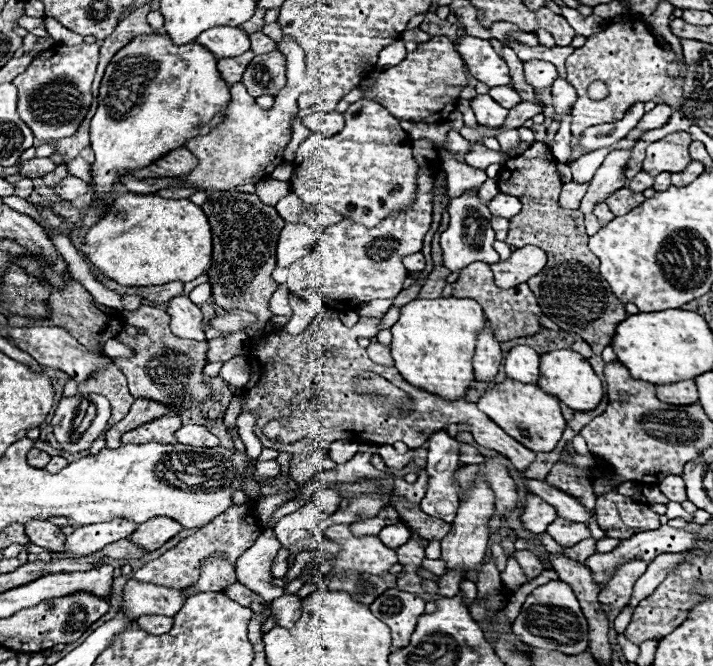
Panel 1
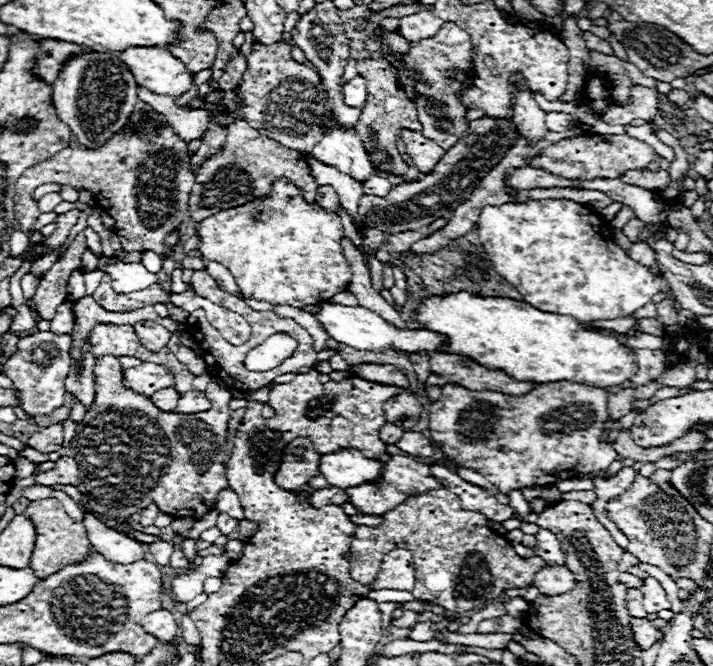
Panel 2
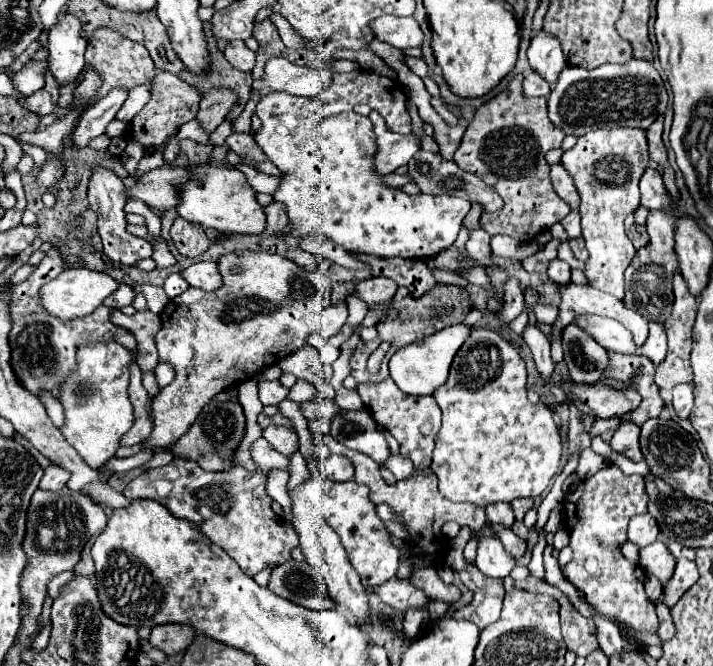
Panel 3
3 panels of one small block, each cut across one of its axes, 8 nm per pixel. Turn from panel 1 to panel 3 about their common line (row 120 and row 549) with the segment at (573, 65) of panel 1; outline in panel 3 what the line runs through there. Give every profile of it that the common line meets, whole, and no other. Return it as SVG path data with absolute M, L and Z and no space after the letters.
M614 464L602 468L598 474L582 480L574 492L566 496L564 502L564 514L566 514L566 524L570 530L570 548L574 552L572 560L562 566L564 578L572 582L588 600L588 604L594 606L594 610L602 614L612 614L624 624L632 626L634 630L648 630L656 632L658 630L658 616L656 608L648 602L646 592L644 592L644 570L638 564L628 562L620 552L618 546L626 542L626 526L628 520L634 514L644 514L648 508L648 496L644 490L644 478L642 476L624 476L622 470Z

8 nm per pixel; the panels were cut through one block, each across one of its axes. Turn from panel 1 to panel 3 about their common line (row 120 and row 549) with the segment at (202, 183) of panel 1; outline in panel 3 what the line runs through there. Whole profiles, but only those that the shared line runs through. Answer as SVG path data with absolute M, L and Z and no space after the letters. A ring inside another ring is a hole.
M174 458L170 464L166 464L162 468L142 472L138 478L134 478L124 488L122 494L128 496L130 500L140 500L140 498L156 500L164 508L168 508L168 512L172 512L172 516L194 522L200 528L200 532L212 544L226 550L238 562L242 572L248 576L256 576L260 570L264 570L270 564L288 562L292 548L298 546L298 536L296 536L294 528L272 512L274 500L268 496L266 476L260 472L250 472L246 468L230 468L226 472L204 472L204 470L200 470L200 466L196 462L192 462L188 458ZM210 486L214 486L218 490L216 494L220 494L220 500L214 500L214 492L210 492Z

